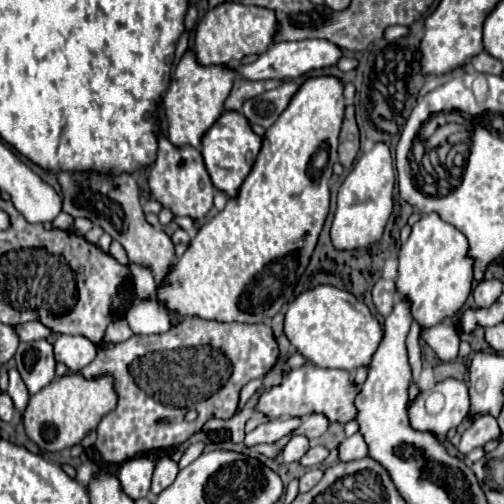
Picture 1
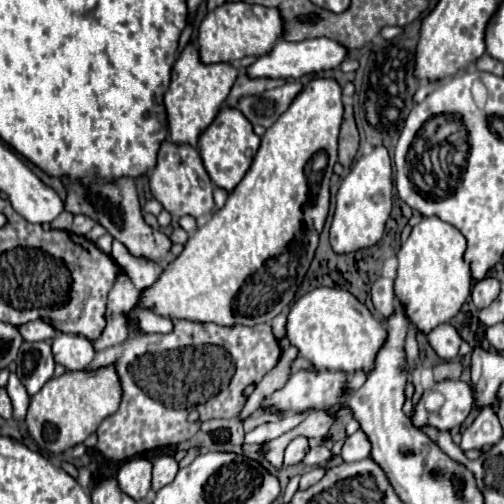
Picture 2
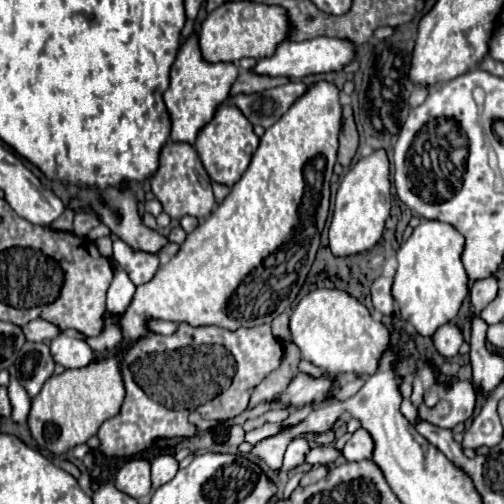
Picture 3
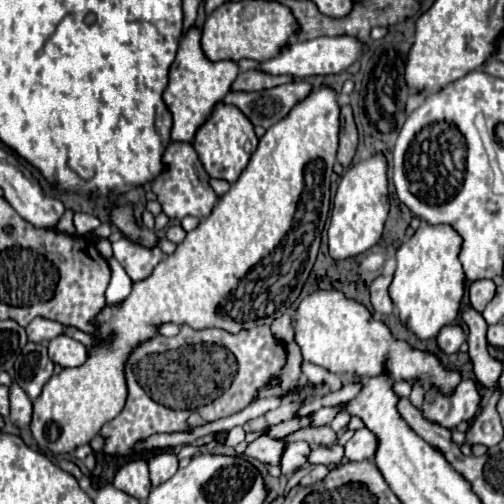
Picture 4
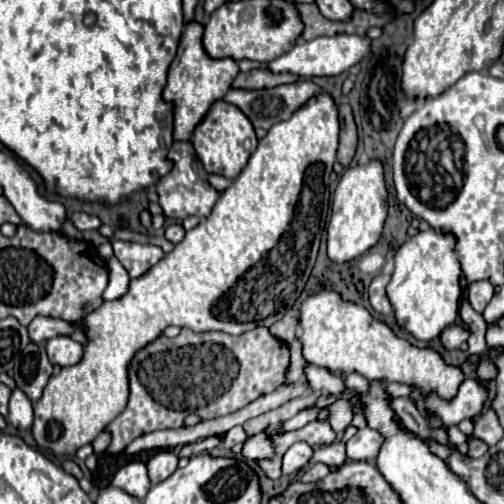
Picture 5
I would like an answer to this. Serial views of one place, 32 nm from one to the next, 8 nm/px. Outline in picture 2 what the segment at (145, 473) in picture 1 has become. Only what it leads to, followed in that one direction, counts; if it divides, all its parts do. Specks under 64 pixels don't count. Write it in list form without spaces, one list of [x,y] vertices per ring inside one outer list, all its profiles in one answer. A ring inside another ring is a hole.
[[[146,458],[126,460],[116,478],[118,478],[122,492],[126,492],[134,500],[142,500],[150,494],[152,462],[146,460]]]

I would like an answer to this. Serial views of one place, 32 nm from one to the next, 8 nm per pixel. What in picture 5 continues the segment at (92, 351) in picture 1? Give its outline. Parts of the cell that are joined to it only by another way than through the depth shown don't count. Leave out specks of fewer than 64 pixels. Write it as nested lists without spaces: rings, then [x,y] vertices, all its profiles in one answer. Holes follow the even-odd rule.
[[[56,336],[46,344],[48,358],[58,366],[74,366],[84,358],[84,346],[74,342],[70,336]]]

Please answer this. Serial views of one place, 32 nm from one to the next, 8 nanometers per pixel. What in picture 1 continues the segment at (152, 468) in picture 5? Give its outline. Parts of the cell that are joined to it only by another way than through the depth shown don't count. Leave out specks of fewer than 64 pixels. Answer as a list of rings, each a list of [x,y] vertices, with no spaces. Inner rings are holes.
[[[160,458],[154,470],[154,478],[152,478],[152,494],[158,496],[164,488],[168,488],[178,474],[178,464],[172,462],[170,458]]]

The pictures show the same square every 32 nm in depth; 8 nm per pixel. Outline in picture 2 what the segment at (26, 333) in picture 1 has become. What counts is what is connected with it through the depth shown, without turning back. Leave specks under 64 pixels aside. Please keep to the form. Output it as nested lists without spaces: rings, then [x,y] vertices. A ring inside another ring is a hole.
[[[42,320],[22,324],[22,326],[18,326],[18,330],[26,342],[50,340],[56,334],[56,330],[50,324],[44,324]]]

